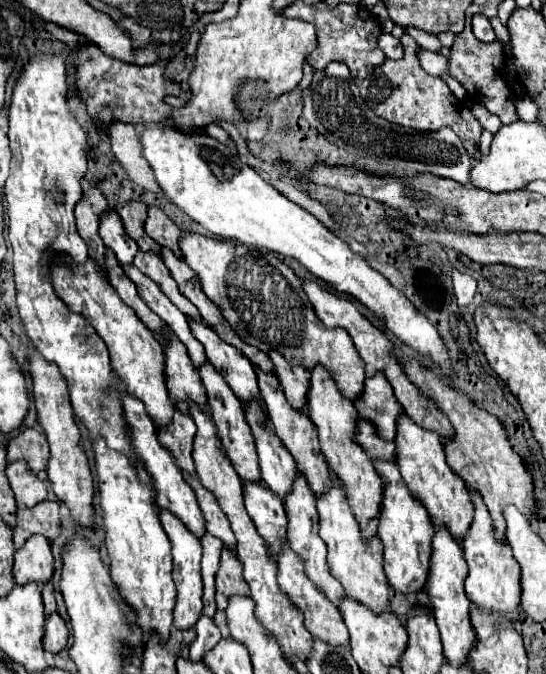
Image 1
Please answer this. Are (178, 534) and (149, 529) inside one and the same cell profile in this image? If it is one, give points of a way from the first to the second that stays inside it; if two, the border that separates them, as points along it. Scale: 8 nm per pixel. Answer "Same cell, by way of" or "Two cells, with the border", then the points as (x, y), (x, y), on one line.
Two cells, with the border (159, 516), (160, 523), (171, 545), (173, 559), (172, 575), (177, 589), (176, 606), (174, 607), (173, 614)

